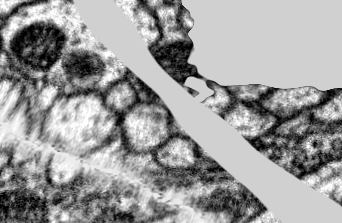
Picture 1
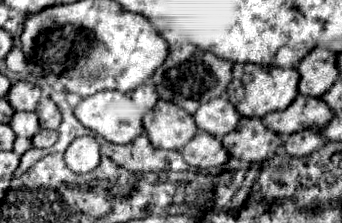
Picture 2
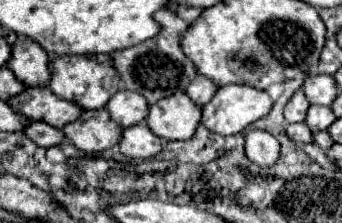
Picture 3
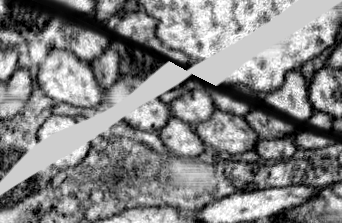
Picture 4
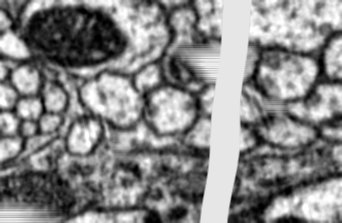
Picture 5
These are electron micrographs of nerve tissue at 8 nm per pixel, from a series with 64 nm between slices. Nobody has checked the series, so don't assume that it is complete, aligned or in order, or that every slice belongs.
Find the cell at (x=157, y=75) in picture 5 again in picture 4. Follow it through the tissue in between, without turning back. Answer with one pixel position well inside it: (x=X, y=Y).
(x=107, y=71)

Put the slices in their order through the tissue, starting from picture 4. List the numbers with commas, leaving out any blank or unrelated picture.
4, 1, 3, 2, 5

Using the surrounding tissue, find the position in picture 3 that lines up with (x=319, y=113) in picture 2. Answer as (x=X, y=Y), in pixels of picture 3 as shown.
(x=20, y=101)

